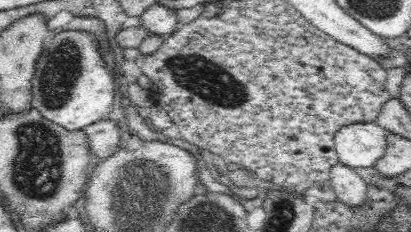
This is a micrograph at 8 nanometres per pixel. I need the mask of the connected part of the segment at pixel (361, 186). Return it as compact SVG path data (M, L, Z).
M335 164L330 169L329 186L333 189L334 201L347 207L362 207L367 201L368 185L354 168Z

